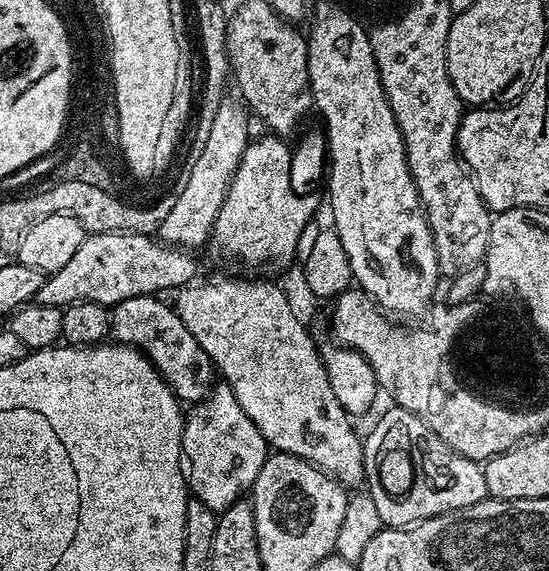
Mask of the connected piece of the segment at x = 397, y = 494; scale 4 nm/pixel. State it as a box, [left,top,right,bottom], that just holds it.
[362,405,487,528]

